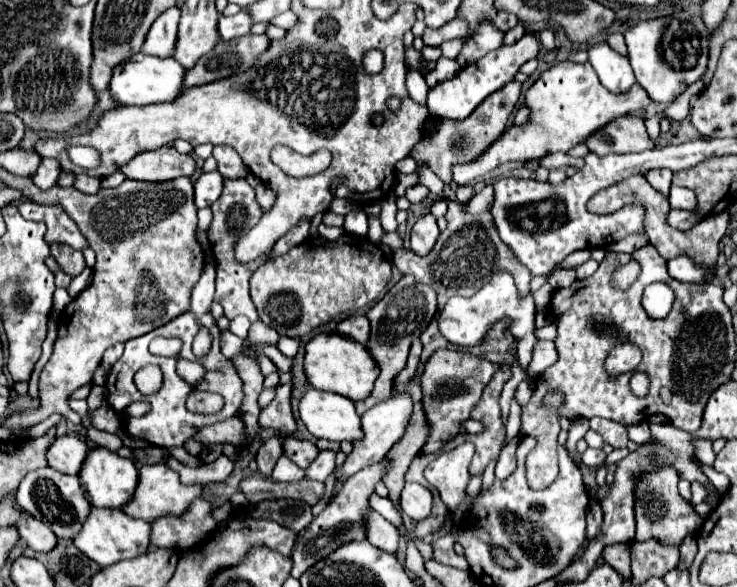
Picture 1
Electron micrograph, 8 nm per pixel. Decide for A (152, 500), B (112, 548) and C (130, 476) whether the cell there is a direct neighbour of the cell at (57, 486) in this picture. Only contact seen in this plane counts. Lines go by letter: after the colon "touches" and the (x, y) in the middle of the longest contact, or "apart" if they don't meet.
A: apart
B: touches (83, 522)
C: touches (84, 491)

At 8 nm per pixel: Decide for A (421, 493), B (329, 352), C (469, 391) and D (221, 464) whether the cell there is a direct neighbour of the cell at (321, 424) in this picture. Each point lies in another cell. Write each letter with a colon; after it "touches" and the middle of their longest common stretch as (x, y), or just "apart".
A: apart
B: touches (333, 393)
C: apart
D: apart

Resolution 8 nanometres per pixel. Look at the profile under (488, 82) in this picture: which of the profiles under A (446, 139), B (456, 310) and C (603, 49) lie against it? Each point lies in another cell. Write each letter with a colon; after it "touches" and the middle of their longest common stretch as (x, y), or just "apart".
A: touches (476, 107)
B: apart
C: apart

